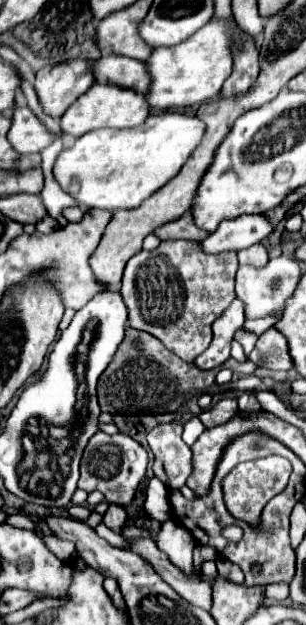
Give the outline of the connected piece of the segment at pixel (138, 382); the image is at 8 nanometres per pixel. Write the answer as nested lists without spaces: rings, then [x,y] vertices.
[[[126,329],[126,337],[120,343],[114,361],[102,373],[98,381],[98,401],[104,413],[122,415],[158,415],[174,413],[180,409],[184,393],[190,389],[206,389],[214,385],[214,377],[220,369],[202,371],[194,363],[182,361],[170,349],[166,349],[156,337],[146,331]]]

